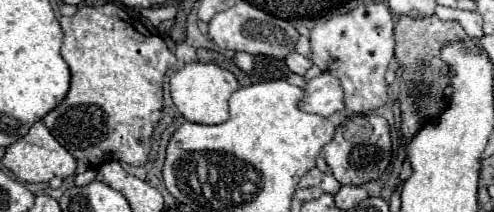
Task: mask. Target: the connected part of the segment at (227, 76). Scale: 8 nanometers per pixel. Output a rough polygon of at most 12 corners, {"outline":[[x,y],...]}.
{"outline":[[186,63],[170,75],[184,119],[228,119],[236,77],[212,63]]}

